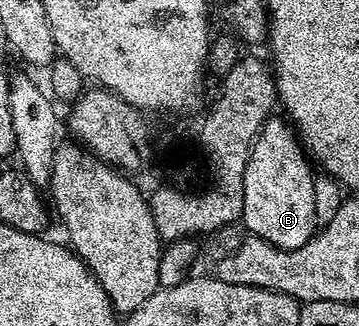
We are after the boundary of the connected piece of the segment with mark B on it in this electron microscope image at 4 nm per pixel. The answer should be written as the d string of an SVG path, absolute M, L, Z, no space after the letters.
M278 115L268 117L267 122L264 123L259 134L256 135L251 148L249 163L245 167L241 225L247 228L246 232L250 236L265 239L279 249L296 249L315 236L317 232L315 208L313 207L313 183L315 177L313 172L311 173L312 162L309 160L300 138L297 136L296 130L282 116L280 117Z

